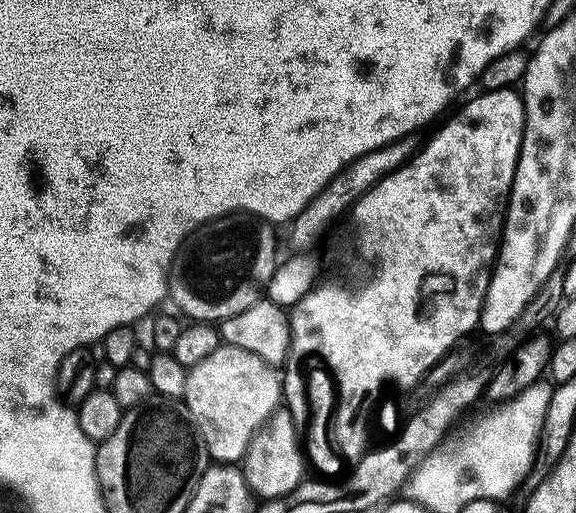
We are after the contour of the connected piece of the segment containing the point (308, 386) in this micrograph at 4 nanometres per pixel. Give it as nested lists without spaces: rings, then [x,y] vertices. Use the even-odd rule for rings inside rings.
[[[316,349],[309,350],[308,353],[297,355],[296,357],[288,356],[285,362],[285,369],[295,376],[295,381],[303,385],[303,397],[307,400],[307,433],[305,429],[305,457],[315,469],[331,469],[335,465],[336,454],[339,451],[339,432],[335,430],[335,425],[339,422],[339,409],[343,409],[343,381],[339,381],[339,373],[335,373],[335,365],[323,357],[323,353],[317,352]]]

